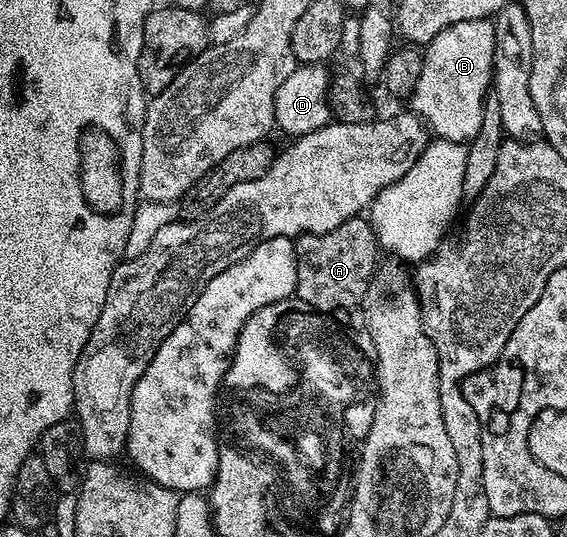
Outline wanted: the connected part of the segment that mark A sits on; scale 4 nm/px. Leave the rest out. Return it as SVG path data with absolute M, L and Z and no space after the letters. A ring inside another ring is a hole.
M357 216L338 224L330 232L302 234L295 239L296 292L295 297L310 304L319 314L336 316L338 320L360 328L366 322L368 287L376 276L378 243L371 221Z

